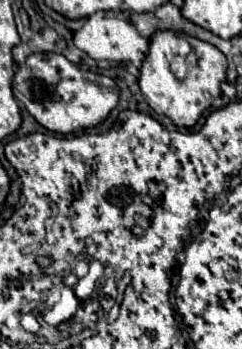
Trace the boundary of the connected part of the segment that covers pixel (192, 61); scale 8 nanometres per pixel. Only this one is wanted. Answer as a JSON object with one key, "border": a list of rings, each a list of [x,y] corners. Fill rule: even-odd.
{"border":[[[158,31],[150,39],[150,51],[140,69],[140,91],[144,101],[158,113],[172,119],[178,127],[192,127],[198,123],[202,113],[212,105],[212,101],[220,95],[220,83],[226,77],[226,57],[210,43],[200,41],[186,33]]]}

